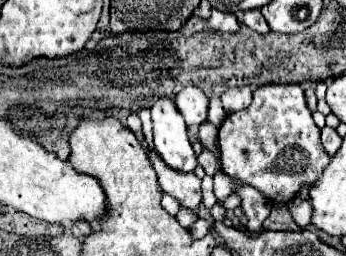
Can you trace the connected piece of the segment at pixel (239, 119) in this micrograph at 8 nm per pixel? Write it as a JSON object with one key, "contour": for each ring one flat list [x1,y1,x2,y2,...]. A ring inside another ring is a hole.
{"contour":[[300,84,260,86,246,110,226,116,218,144,222,172,260,190,278,204,288,204,296,198,302,182,314,184,330,162,330,156,320,146,320,130,312,120]]}

